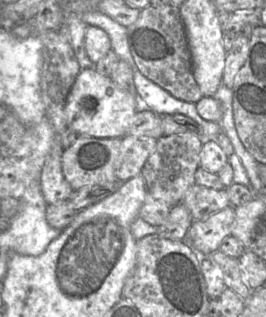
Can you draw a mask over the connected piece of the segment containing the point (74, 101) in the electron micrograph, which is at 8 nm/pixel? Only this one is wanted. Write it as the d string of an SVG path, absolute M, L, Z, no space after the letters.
M95 67L84 68L77 76L67 98L67 127L83 136L122 138L127 134L140 107L138 98L119 88L110 77L102 75Z

